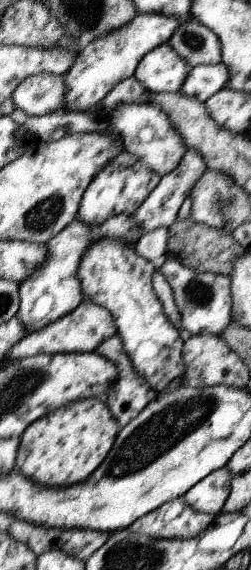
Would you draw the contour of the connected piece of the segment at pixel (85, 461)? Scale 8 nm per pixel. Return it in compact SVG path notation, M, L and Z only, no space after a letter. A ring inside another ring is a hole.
M87 398L48 411L22 433L16 467L23 475L43 485L65 487L81 483L104 459L120 432L117 420L103 398Z

